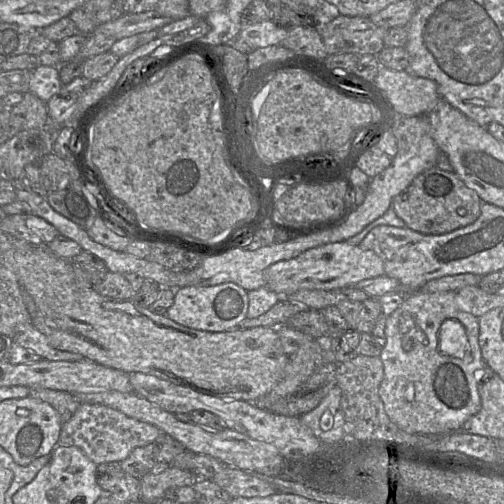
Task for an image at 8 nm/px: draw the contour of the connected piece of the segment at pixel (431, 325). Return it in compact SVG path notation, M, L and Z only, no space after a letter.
M455 291L447 292L408 292L402 304L386 318L385 344L379 355L384 368L384 376L379 385L378 393L384 410L389 419L399 429L409 434L422 434L426 436L443 436L455 431L461 431L463 424L481 409L481 400L478 390L478 375L484 370L486 364L481 355L479 345L479 318L463 311L456 303Z

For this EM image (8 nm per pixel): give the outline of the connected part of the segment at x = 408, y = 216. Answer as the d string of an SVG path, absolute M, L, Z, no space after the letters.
M434 166L418 174L405 190L395 196L392 207L408 228L422 234L444 234L475 222L482 202L456 173Z

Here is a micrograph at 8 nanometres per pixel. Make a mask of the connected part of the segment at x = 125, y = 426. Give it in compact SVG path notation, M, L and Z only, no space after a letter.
M80 403L70 419L62 425L58 445L75 446L98 465L121 462L133 449L153 443L161 434L155 425L131 418L109 406Z

